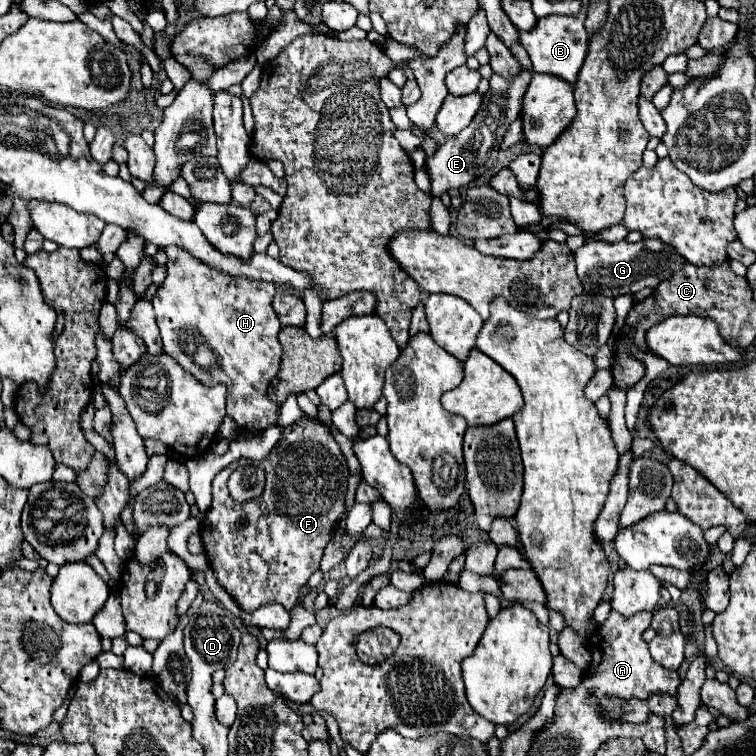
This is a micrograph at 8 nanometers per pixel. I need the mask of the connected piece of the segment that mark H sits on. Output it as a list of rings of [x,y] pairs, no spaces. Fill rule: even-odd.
[[[177,245],[163,247],[163,251],[167,255],[167,277],[159,285],[157,295],[151,301],[155,307],[155,319],[161,331],[163,351],[171,355],[179,365],[183,365],[201,383],[209,387],[217,383],[227,385],[229,389],[227,415],[233,417],[241,429],[249,433],[259,433],[259,431],[265,431],[267,427],[273,427],[279,415],[279,405],[269,403],[267,387],[269,387],[269,381],[279,371],[279,363],[281,363],[281,343],[277,341],[281,323],[271,307],[275,285],[269,281],[233,277],[225,271],[219,271],[195,259],[189,251]]]

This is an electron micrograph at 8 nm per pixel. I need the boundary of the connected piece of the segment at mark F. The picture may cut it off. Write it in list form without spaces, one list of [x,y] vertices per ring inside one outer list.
[[[303,417],[283,429],[281,439],[275,443],[271,455],[259,463],[265,469],[267,487],[257,499],[245,503],[231,501],[227,479],[237,469],[237,465],[239,461],[231,463],[213,481],[213,503],[199,523],[205,555],[209,559],[217,583],[235,599],[235,603],[239,603],[243,611],[255,611],[267,605],[269,601],[281,603],[285,609],[293,609],[299,597],[299,589],[317,569],[315,559],[323,557],[323,549],[329,543],[335,523],[345,513],[345,481],[339,477],[341,469],[345,467],[345,457],[327,427],[323,427],[319,421]]]

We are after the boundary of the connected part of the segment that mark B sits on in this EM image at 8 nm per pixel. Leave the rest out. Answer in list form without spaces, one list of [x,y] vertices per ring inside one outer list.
[[[549,15],[547,19],[539,19],[539,27],[535,27],[535,31],[521,31],[519,41],[527,49],[535,73],[555,75],[573,85],[579,73],[579,67],[583,65],[589,37],[587,37],[585,25],[573,25],[571,17]]]

